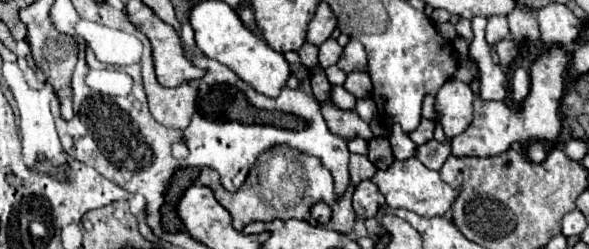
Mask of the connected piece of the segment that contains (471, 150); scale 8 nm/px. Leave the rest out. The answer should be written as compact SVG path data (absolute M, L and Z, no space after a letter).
M550 47L542 53L532 69L530 69L530 93L522 101L522 111L508 107L504 101L474 101L474 121L470 127L452 139L454 155L468 157L490 157L504 153L512 147L512 143L534 143L548 141L554 143L562 133L562 117L560 117L560 101L564 95L564 77L568 69L568 55L560 47Z

